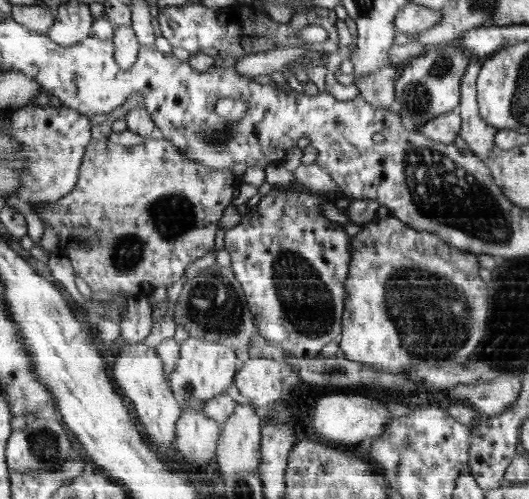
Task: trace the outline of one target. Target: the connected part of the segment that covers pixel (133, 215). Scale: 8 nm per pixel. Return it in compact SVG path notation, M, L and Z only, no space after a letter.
M103 140L89 144L77 188L59 202L35 212L53 226L63 254L67 254L73 270L89 284L93 294L127 292L147 298L155 288L167 288L181 280L191 262L215 250L219 220L225 216L225 208L233 206L231 202L241 184L231 170L207 170L207 166L187 158L167 140L145 140L135 148Z

